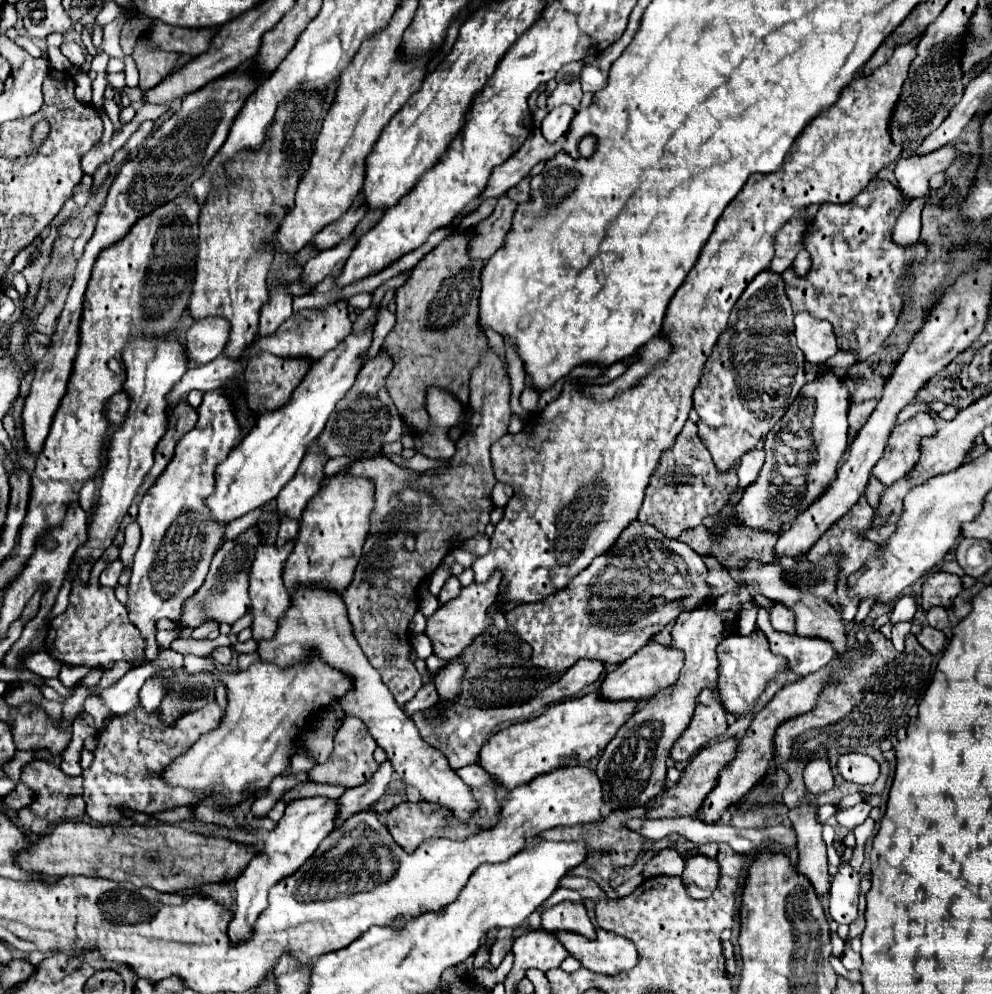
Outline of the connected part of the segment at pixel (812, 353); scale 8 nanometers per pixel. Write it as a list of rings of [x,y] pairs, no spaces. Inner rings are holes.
[[[806,312],[794,316],[796,342],[810,364],[824,364],[838,352],[838,342],[832,324],[826,320],[814,320]]]

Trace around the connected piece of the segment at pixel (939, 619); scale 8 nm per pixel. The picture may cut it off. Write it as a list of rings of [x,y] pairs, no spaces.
[[[934,606],[926,612],[926,620],[932,628],[938,628],[938,630],[944,630],[944,626],[948,624],[948,612],[946,608],[940,608],[940,606]]]

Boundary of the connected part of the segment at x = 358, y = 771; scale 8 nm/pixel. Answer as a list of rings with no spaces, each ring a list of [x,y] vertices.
[[[348,716],[334,736],[334,750],[332,750],[328,762],[314,766],[310,770],[310,780],[322,782],[322,784],[342,784],[346,788],[354,788],[358,784],[364,784],[378,770],[378,762],[372,756],[376,748],[378,748],[378,744],[374,742],[366,724],[360,718]]]

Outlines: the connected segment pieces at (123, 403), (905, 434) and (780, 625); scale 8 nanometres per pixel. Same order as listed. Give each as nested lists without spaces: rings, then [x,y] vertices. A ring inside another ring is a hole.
[[[124,392],[110,396],[110,402],[106,402],[106,418],[110,420],[110,426],[118,426],[126,416],[126,412],[128,412],[128,396],[124,396]]]
[[[916,414],[898,426],[884,448],[884,456],[876,464],[876,478],[890,486],[894,480],[906,476],[906,472],[910,472],[910,468],[918,462],[920,438],[932,436],[934,432],[936,424],[930,414]]]
[[[775,602],[774,606],[769,609],[770,622],[776,630],[780,632],[790,632],[794,634],[794,612],[790,608],[786,608],[784,604],[780,602]],[[773,611],[773,612],[772,612]]]

